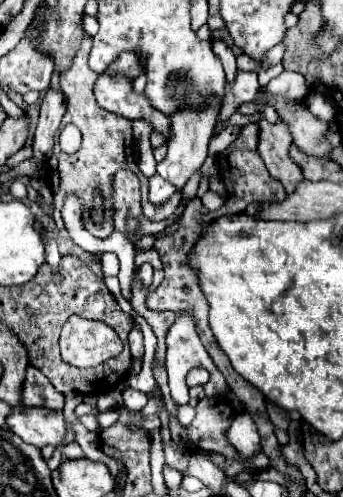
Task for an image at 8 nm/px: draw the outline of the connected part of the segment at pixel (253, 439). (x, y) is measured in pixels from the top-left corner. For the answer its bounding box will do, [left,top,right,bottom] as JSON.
[228,412,260,458]

